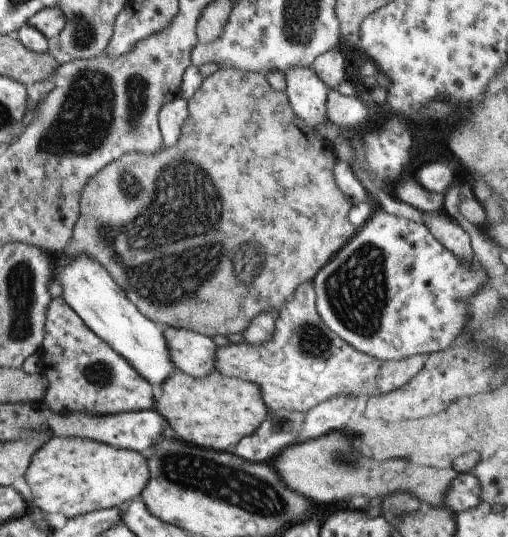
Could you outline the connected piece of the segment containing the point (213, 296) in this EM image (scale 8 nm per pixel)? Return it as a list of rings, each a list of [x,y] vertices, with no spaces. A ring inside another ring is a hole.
[[[221,67],[202,81],[200,88],[187,100],[187,110],[188,118],[184,119],[178,142],[171,147],[164,146],[155,153],[122,153],[118,160],[113,160],[89,178],[81,192],[78,220],[73,226],[71,239],[64,250],[69,257],[78,253],[86,253],[94,260],[101,262],[108,269],[110,276],[113,276],[116,284],[125,292],[130,302],[145,317],[162,328],[166,325],[185,328],[210,338],[217,334],[224,336],[230,333],[243,334],[243,330],[246,330],[256,315],[262,311],[269,312],[271,308],[279,310],[282,304],[293,297],[294,291],[301,284],[312,282],[320,268],[357,233],[359,229],[349,219],[349,212],[354,204],[346,195],[343,195],[341,188],[336,184],[334,167],[338,158],[333,145],[316,139],[312,134],[312,128],[306,128],[306,130],[310,130],[310,136],[306,136],[308,132],[300,128],[300,122],[303,120],[292,110],[287,91],[277,91],[272,88],[268,78],[262,73]],[[246,244],[250,244],[256,252],[258,252],[258,248],[262,248],[264,250],[262,254],[266,254],[266,260],[260,268],[256,264],[256,270],[260,270],[260,272],[254,274],[252,280],[248,280],[244,284],[242,280],[238,282],[240,276],[236,274],[232,256],[234,256],[236,248],[240,254],[240,248],[244,248]]]

